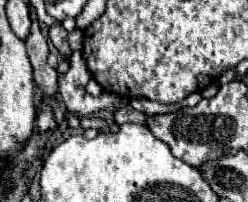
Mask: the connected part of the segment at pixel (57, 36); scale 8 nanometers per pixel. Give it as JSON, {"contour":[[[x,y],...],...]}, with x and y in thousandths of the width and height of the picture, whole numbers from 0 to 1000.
{"contour":[[[222,124],[222,134],[206,134],[206,153],[198,153],[198,193],[206,193],[206,213],[230,233],[230,252],[262,272],[262,302],[278,312],[294,252],[286,252],[286,233],[278,233],[278,213],[270,213],[270,153],[262,153],[246,124]]]}

